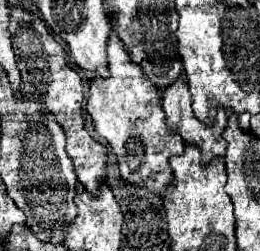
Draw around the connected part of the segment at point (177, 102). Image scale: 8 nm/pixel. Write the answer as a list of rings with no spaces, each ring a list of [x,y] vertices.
[[[181,77],[175,85],[167,87],[163,91],[163,111],[167,115],[167,125],[173,127],[173,133],[181,135],[181,139],[187,145],[199,147],[203,155],[203,165],[211,163],[217,157],[225,157],[225,139],[223,131],[227,125],[227,119],[223,115],[219,117],[219,123],[215,127],[205,127],[199,123],[199,119],[193,115],[191,109],[191,95],[187,93],[187,83]]]

